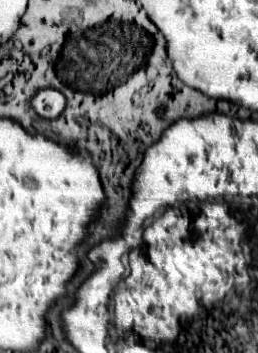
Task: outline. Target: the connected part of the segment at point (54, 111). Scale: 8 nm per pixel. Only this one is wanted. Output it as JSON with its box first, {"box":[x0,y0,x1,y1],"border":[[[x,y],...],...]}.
{"box":[33,89,65,119],"border":[[[43,89],[33,99],[33,109],[45,119],[57,119],[63,113],[65,105],[65,95],[57,89]]]}

